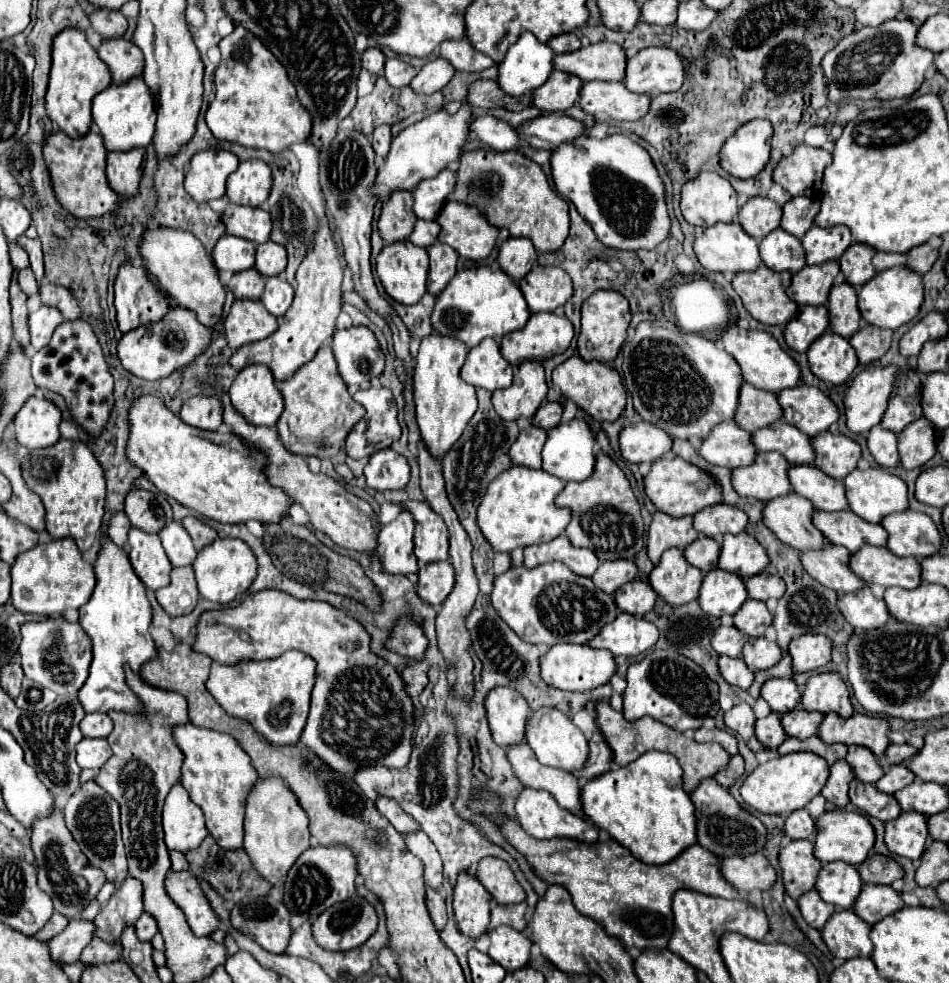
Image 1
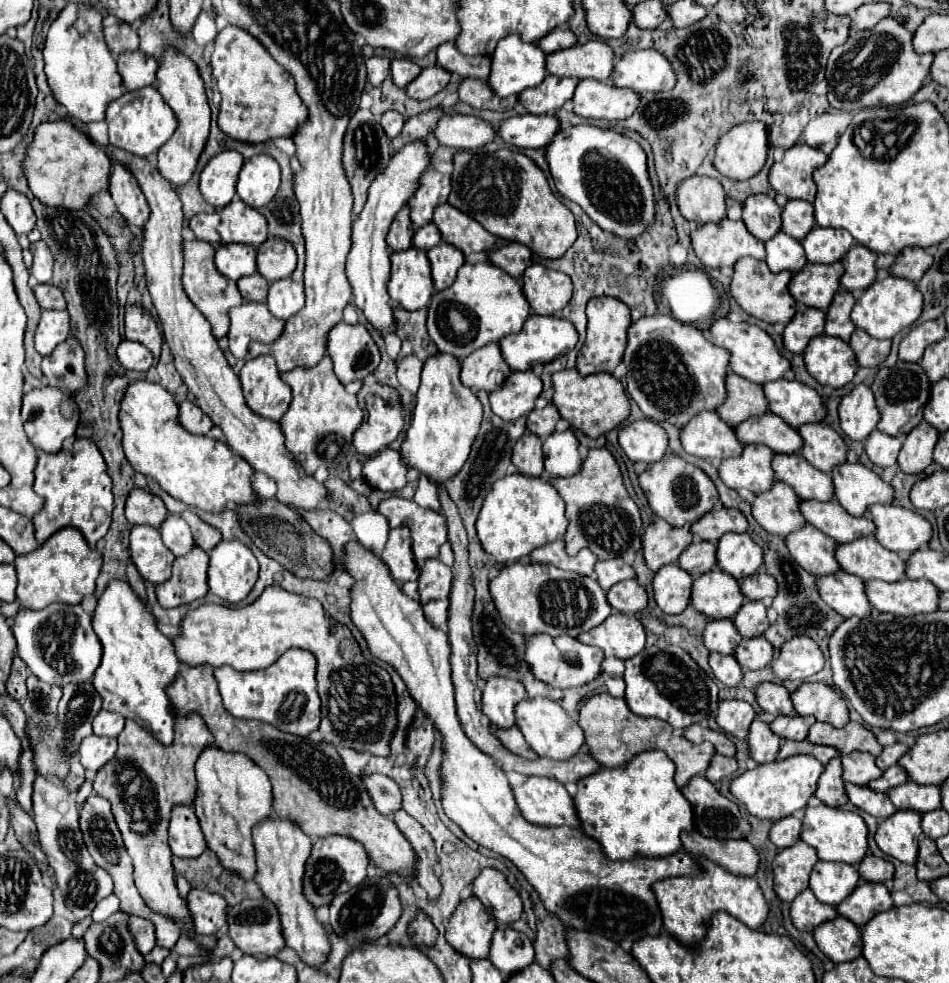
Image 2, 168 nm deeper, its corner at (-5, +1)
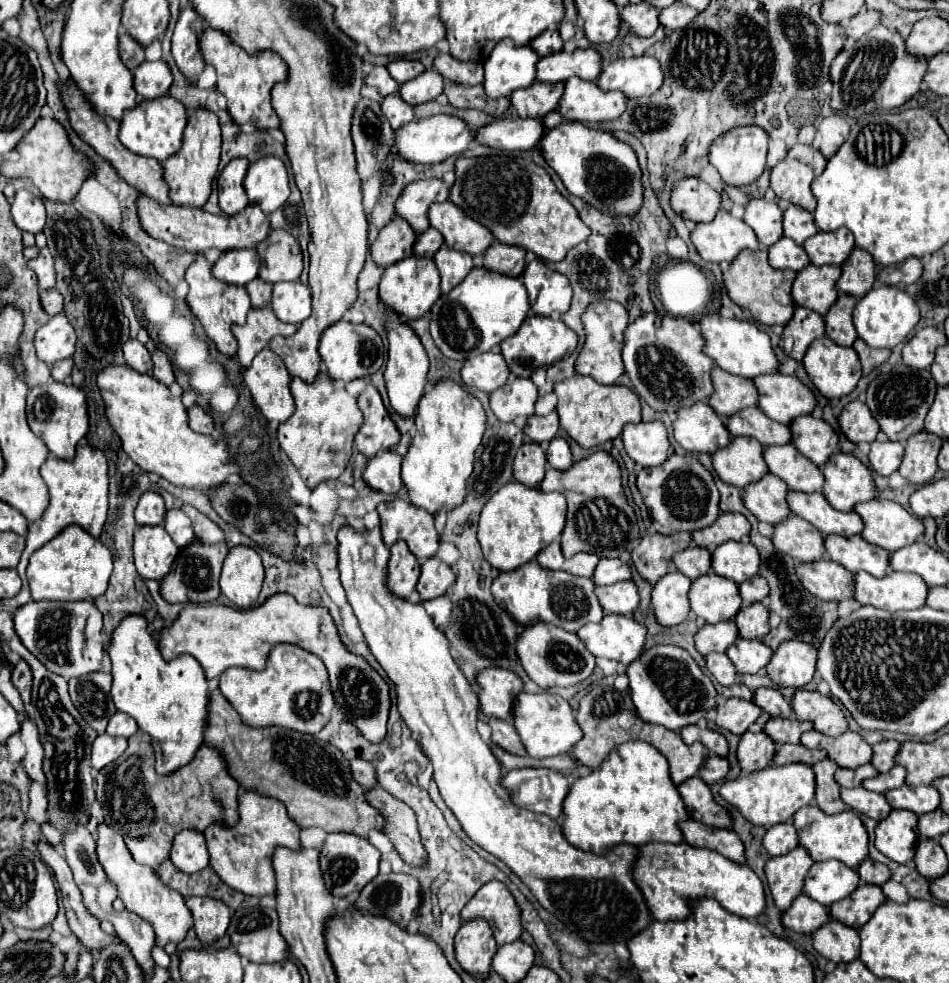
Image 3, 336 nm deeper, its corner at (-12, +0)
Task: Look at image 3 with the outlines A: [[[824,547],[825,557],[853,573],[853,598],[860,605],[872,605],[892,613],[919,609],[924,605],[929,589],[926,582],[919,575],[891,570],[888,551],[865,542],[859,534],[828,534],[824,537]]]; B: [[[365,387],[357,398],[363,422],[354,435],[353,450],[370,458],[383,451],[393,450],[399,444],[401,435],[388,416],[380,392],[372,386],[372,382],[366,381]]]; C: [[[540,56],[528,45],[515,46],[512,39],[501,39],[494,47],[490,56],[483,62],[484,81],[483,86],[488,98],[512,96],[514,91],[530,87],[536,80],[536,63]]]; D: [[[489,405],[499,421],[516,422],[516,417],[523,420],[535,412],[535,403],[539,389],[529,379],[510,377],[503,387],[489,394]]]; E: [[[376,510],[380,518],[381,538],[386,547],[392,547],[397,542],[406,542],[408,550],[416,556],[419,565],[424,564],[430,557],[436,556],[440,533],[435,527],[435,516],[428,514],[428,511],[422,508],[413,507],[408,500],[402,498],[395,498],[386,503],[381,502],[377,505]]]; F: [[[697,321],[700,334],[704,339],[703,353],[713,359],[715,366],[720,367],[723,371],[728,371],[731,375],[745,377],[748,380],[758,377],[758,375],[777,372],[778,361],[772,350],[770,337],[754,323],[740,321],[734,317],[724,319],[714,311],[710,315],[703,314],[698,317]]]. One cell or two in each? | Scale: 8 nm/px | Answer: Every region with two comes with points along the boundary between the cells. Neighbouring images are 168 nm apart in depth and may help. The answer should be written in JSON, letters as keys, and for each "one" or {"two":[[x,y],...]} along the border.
{"A":{"two":[[890,570],[878,577],[864,570],[853,573]]},"B":"one","C":"one","D":"one","E":"one","F":"one"}

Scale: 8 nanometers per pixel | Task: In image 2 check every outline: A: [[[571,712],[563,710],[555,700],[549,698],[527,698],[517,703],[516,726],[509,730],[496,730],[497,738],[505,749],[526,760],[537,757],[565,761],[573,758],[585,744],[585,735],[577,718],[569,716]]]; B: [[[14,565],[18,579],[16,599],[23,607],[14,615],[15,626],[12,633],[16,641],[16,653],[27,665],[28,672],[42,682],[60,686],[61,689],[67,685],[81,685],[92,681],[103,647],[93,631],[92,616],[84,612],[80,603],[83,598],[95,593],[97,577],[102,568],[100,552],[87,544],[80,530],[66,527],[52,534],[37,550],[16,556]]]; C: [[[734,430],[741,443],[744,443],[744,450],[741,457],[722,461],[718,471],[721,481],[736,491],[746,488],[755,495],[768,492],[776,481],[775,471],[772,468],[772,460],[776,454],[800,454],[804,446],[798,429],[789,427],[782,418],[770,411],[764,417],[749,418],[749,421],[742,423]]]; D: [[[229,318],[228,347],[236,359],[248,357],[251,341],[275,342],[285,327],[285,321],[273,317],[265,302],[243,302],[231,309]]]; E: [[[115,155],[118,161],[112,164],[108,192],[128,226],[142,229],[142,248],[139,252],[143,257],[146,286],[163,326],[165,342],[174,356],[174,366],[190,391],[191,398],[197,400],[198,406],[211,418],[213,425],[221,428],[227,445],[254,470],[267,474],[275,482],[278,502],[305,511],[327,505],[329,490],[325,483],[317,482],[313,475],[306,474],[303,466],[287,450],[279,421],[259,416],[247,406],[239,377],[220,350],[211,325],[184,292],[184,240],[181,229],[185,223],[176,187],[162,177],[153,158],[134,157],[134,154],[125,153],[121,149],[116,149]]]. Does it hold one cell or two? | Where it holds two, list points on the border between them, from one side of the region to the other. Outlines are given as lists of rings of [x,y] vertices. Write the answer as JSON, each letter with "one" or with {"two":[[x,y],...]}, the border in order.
{"A":{"two":[[516,724],[526,743],[538,756]]},"B":{"two":[[79,605],[55,602],[46,605],[42,609],[22,609]]},"C":{"two":[[744,445],[747,443],[764,444],[768,445],[776,453]]},"D":"one","E":{"two":[[118,161],[123,163],[135,176],[136,182],[146,199],[149,212],[142,229]]}}

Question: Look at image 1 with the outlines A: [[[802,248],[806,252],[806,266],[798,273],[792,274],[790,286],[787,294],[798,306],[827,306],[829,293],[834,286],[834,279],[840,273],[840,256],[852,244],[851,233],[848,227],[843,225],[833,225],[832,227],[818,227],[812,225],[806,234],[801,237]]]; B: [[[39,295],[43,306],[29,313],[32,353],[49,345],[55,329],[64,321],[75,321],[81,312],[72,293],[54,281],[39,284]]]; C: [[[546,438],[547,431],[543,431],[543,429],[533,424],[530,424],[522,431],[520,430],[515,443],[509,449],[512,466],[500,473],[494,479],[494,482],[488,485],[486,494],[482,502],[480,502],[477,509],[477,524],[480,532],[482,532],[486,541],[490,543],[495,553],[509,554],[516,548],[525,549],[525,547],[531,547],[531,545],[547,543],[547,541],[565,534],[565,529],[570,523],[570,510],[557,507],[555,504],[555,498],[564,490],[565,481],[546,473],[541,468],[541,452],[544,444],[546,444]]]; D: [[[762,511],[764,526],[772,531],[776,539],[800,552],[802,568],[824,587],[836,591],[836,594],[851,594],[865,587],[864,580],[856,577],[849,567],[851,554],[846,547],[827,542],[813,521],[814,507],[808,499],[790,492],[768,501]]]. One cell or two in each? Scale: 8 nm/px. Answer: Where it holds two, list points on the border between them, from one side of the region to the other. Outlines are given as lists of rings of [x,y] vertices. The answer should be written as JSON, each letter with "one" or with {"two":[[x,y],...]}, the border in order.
{"A":{"two":[[836,261],[830,259],[819,264],[806,264]]},"B":{"two":[[43,305],[46,304],[54,307],[65,320]]},"C":{"two":[[512,464],[520,464],[529,468],[540,468]]},"D":{"two":[[826,541],[822,548],[802,550],[800,552]]}}

